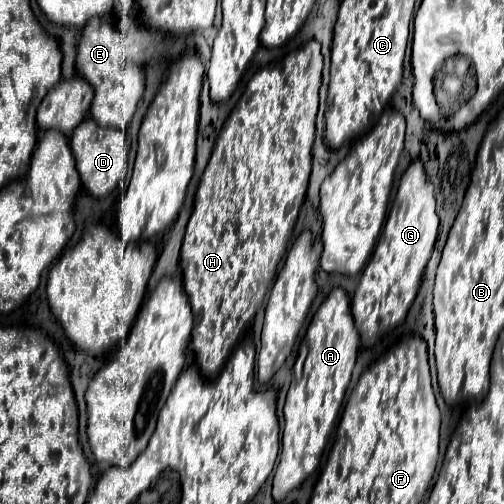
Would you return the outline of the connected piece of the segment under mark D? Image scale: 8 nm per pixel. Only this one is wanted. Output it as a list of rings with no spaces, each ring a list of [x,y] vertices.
[[[86,119],[72,131],[70,137],[70,147],[76,159],[76,169],[80,173],[80,179],[84,187],[94,195],[94,197],[106,197],[110,195],[120,179],[126,177],[126,137],[122,131],[116,131],[116,127],[98,127],[94,119]]]

